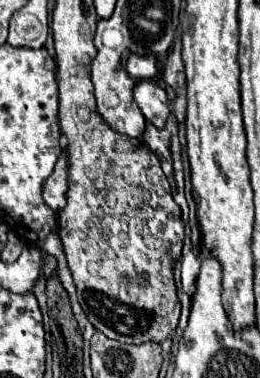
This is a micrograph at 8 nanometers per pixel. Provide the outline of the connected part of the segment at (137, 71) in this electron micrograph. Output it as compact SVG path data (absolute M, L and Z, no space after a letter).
M131 55L129 63L127 63L127 71L131 77L137 77L137 79L151 79L153 75L157 75L157 65L155 65L155 59L153 57L137 57L137 55Z

